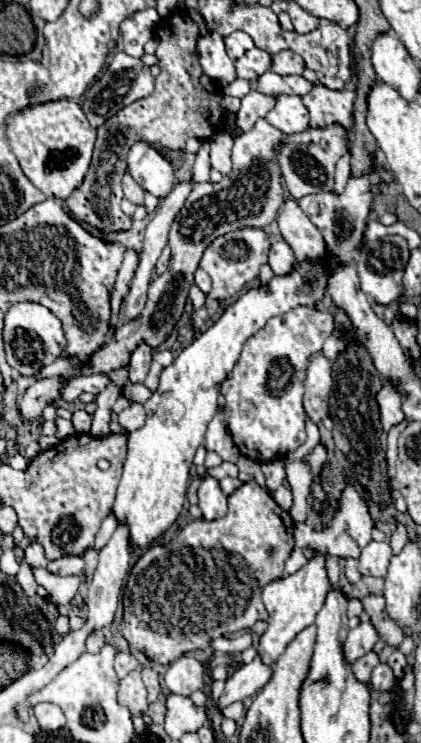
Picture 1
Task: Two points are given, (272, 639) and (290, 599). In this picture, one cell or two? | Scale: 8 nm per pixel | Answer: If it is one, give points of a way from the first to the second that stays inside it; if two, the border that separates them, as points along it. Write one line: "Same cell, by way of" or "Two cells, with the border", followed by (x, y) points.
Same cell, by way of (277, 618)

